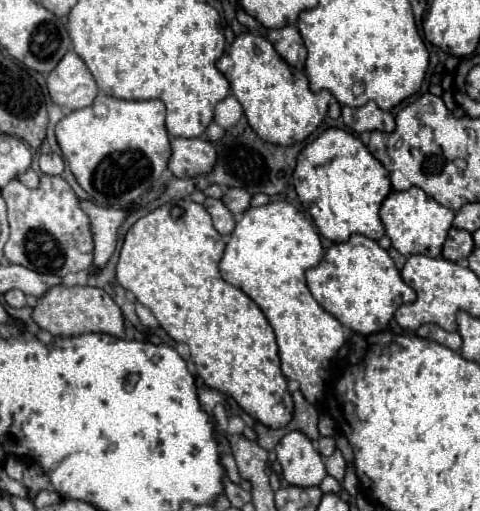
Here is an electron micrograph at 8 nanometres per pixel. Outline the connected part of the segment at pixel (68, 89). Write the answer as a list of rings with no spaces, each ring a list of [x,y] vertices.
[[[71,50],[47,76],[49,96],[57,106],[79,110],[91,106],[97,96],[97,84],[85,62]]]

